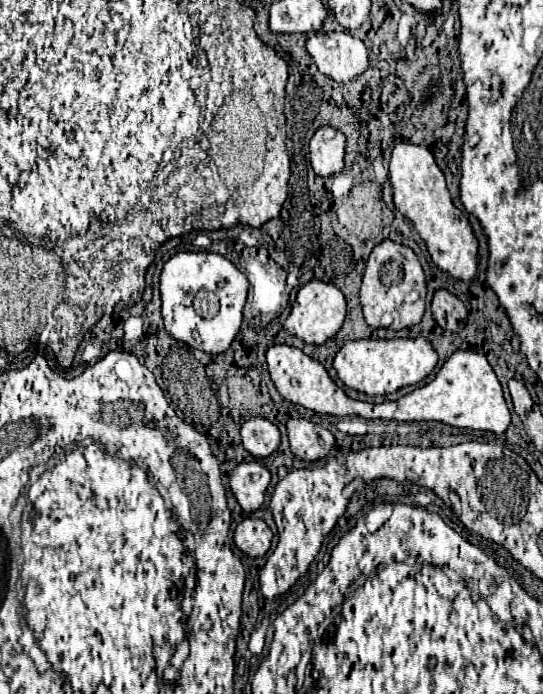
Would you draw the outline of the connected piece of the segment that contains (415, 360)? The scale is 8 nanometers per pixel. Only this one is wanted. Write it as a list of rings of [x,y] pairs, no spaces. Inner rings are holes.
[[[394,338],[394,340],[352,340],[334,356],[334,370],[348,386],[368,396],[392,394],[404,386],[416,386],[438,364],[438,354],[426,338]]]

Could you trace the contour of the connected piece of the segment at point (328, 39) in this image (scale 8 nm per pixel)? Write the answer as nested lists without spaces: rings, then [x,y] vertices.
[[[348,32],[308,36],[306,50],[318,70],[336,82],[350,82],[368,68],[368,50],[364,42]]]

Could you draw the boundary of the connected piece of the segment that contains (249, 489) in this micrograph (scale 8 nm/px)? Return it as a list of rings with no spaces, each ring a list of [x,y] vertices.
[[[244,462],[230,474],[230,490],[244,512],[252,512],[262,506],[268,484],[270,472],[258,462]]]

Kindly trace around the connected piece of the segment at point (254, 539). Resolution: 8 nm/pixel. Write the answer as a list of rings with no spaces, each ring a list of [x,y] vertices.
[[[244,518],[236,530],[234,530],[234,542],[236,546],[252,556],[252,558],[260,558],[268,552],[270,542],[272,542],[272,532],[266,526],[264,520],[258,518]]]

